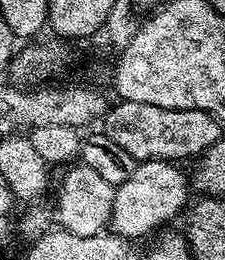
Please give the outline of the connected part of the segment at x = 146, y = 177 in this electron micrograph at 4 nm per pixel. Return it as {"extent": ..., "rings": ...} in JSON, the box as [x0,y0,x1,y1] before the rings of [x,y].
{"extent":[109,161,189,239],"rings":[[[174,161],[138,162],[133,175],[129,175],[129,179],[125,179],[125,183],[115,186],[109,224],[110,232],[128,239],[147,236],[150,238],[163,227],[161,225],[166,221],[173,220],[179,212],[182,214],[188,204],[189,177],[186,172],[182,173],[179,169],[182,168]]]}

